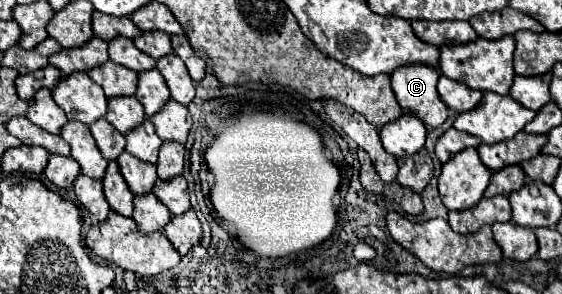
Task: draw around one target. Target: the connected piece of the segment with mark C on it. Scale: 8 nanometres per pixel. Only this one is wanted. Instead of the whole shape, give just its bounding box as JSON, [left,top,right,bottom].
[391,66,447,128]

